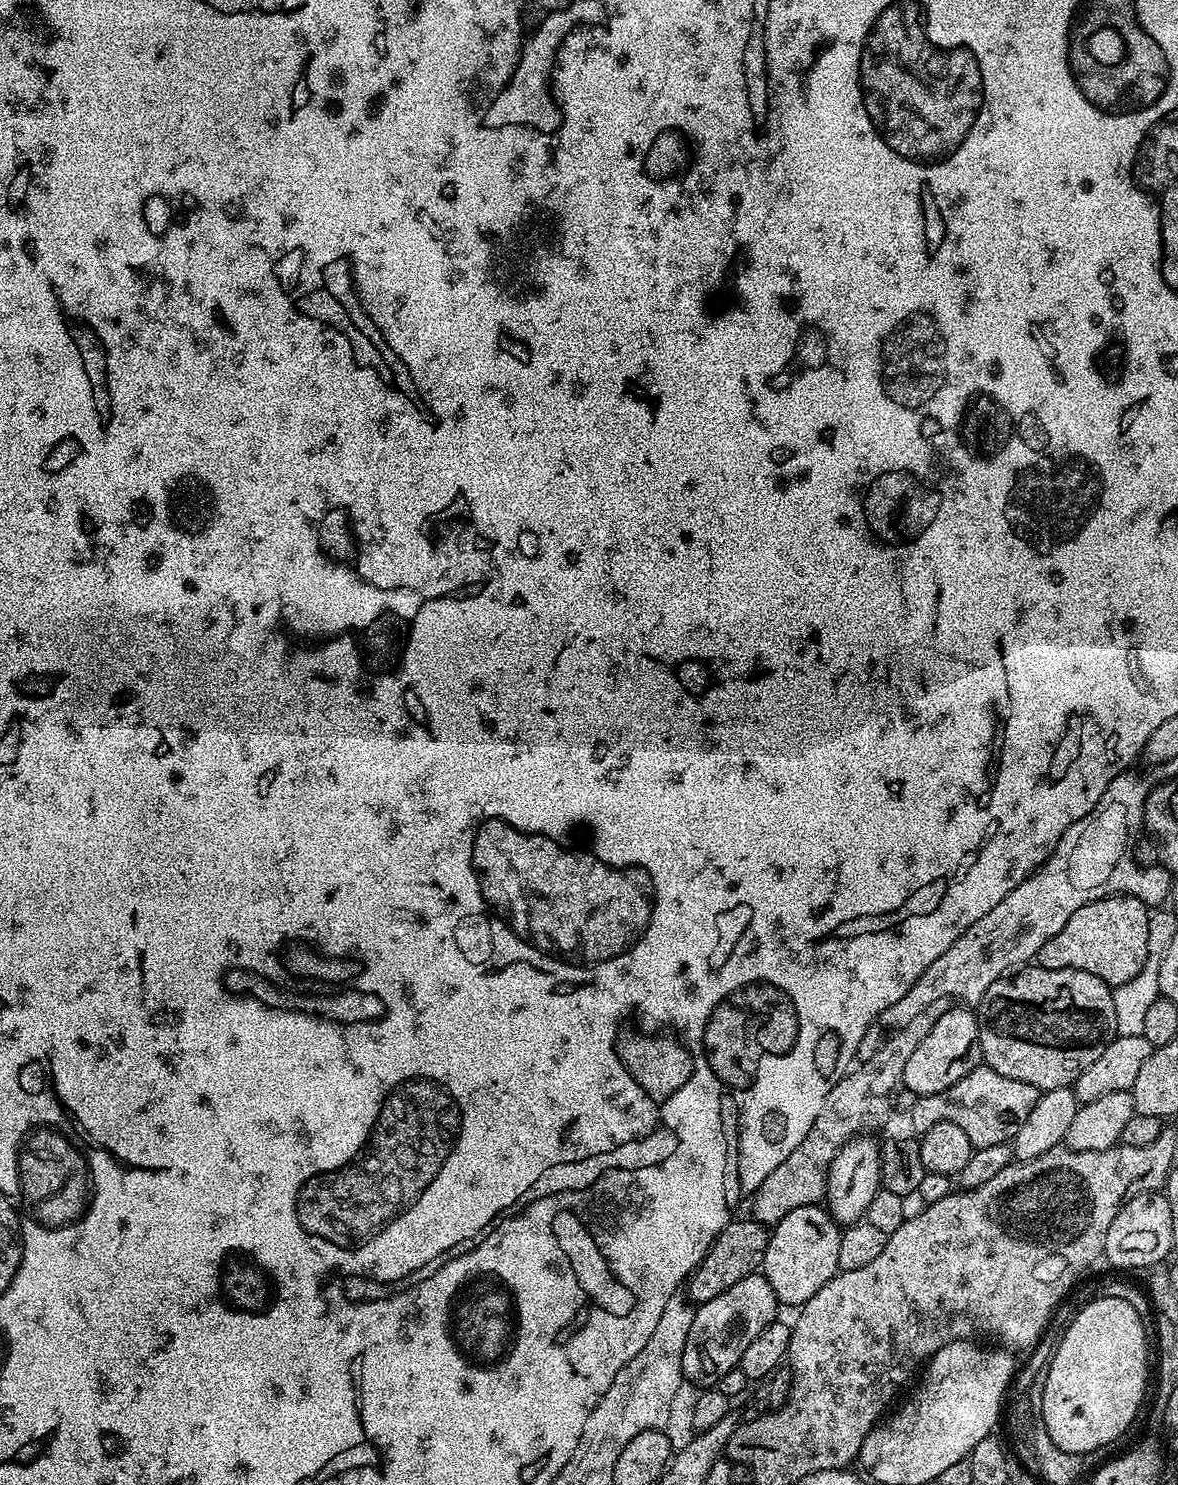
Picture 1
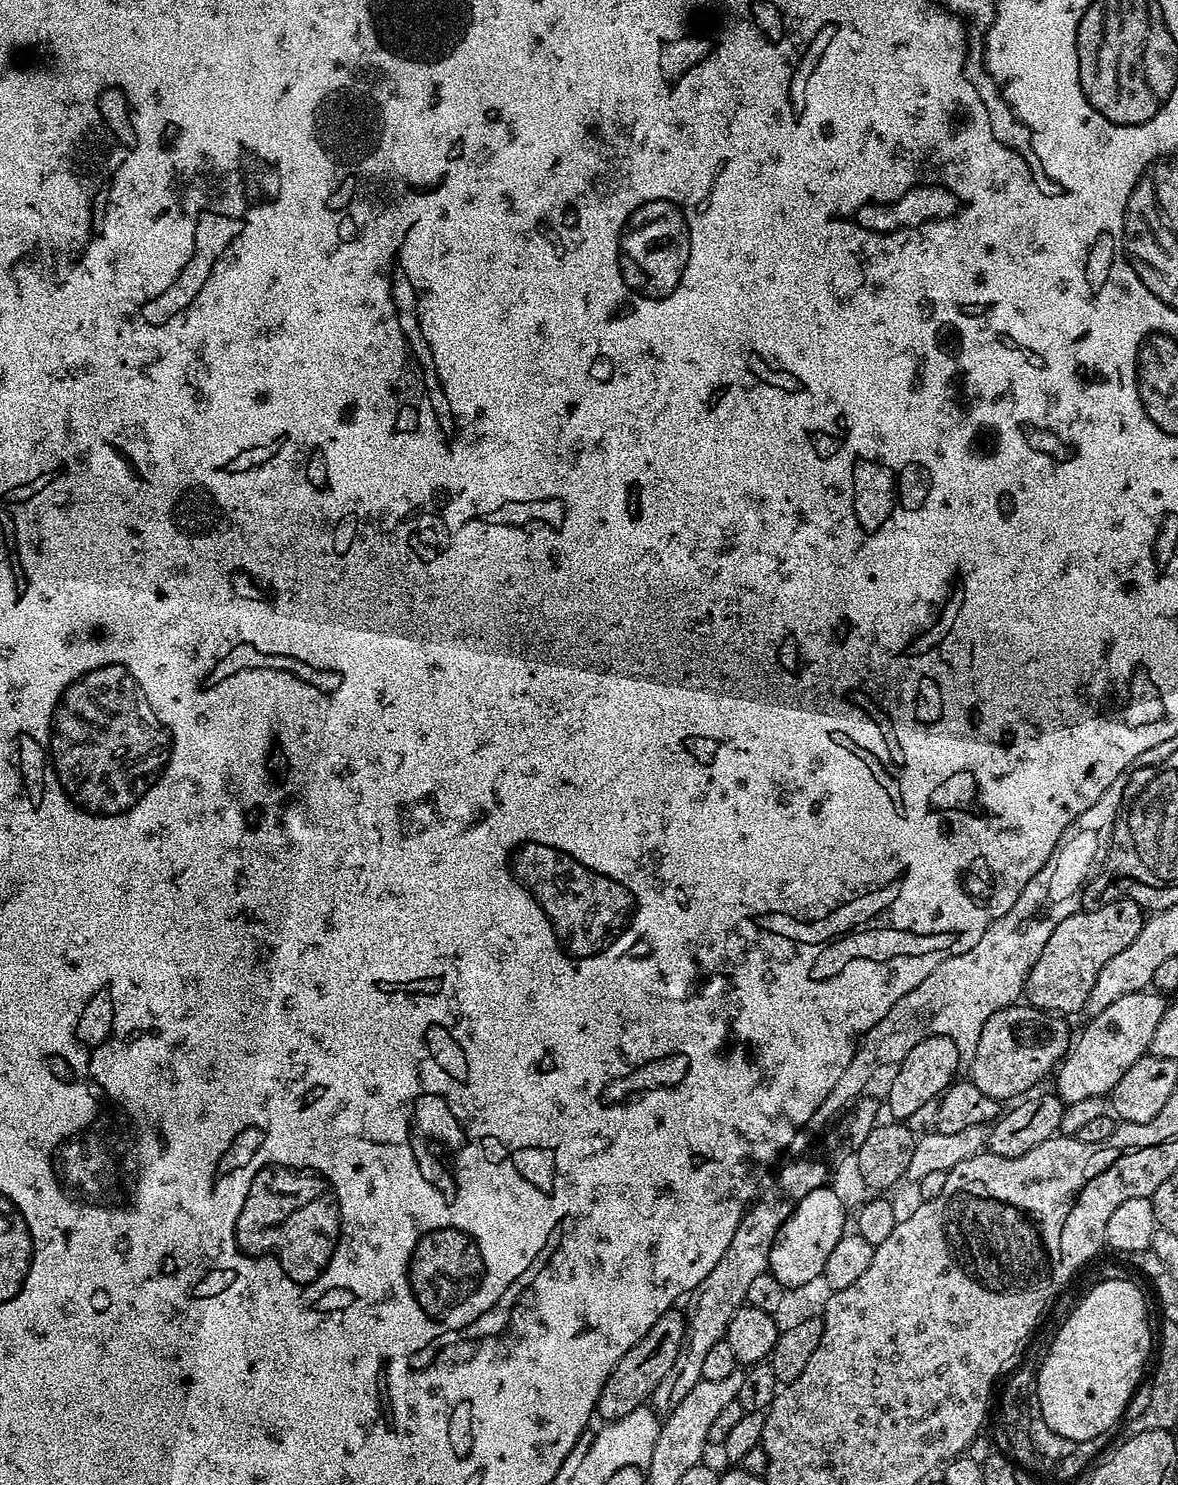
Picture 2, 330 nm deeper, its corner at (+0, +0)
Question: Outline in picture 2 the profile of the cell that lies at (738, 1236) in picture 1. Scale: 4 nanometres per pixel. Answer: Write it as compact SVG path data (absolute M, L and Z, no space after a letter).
M676 1311L663 1312L658 1322L646 1330L644 1337L630 1350L626 1350L626 1354L622 1354L606 1378L596 1403L596 1412L601 1416L601 1421L617 1420L620 1416L630 1414L630 1410L638 1410L649 1403L653 1390L658 1382L662 1382L662 1378L666 1378L666 1370L674 1366L674 1358L678 1358L678 1350L684 1345L686 1316L683 1311Z

